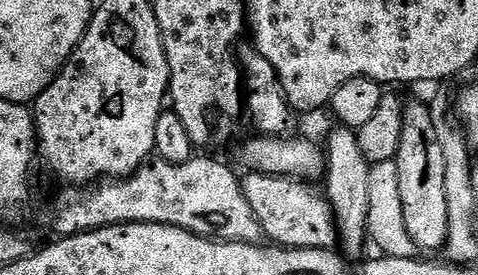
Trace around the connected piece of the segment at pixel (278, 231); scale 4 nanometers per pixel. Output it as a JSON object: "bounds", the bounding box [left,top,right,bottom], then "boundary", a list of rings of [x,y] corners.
{"bounds":[242,171,338,249],"boundary":[[[258,171],[243,174],[242,192],[260,225],[263,236],[271,244],[296,249],[333,248],[338,243],[334,213],[325,194],[306,181],[288,179],[284,175],[261,175]]]}

